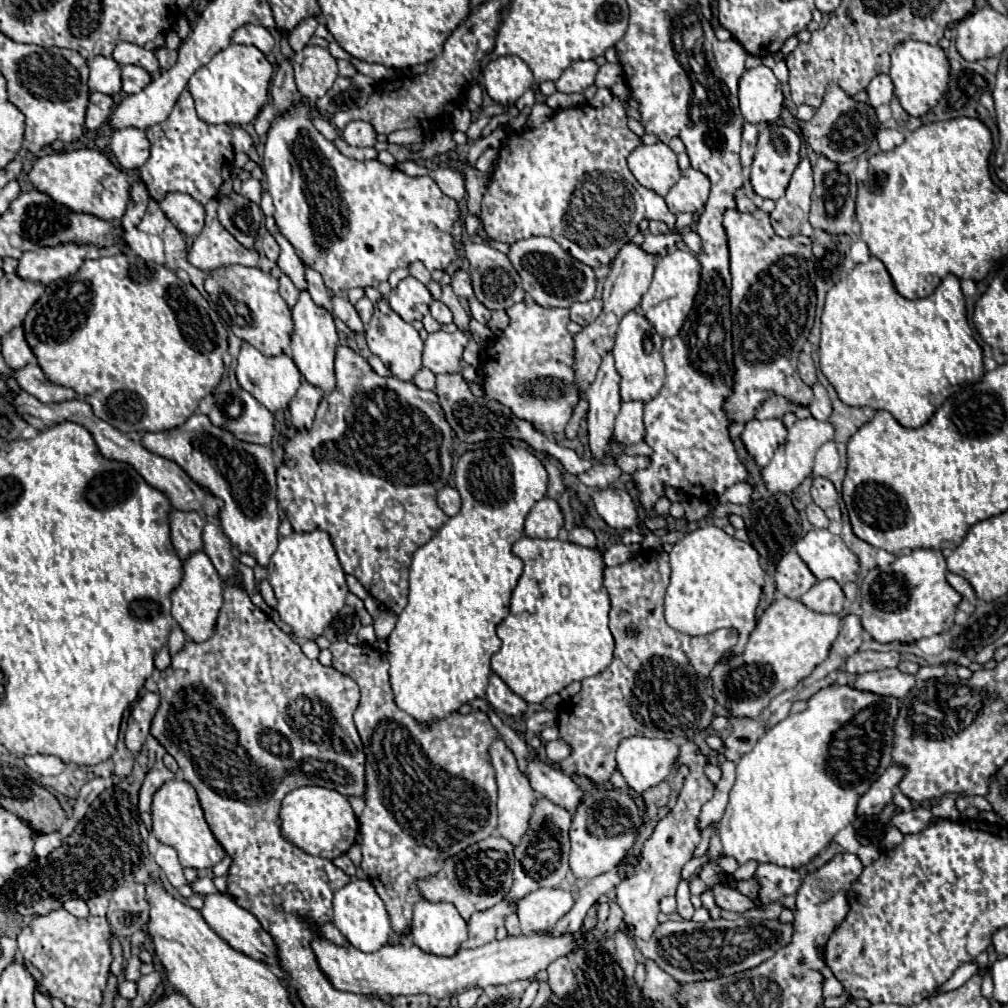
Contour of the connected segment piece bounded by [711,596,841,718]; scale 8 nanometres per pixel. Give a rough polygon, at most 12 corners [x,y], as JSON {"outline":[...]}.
{"outline":[[779,596],[743,654],[713,666],[715,702],[757,718],[827,658],[837,614]]}

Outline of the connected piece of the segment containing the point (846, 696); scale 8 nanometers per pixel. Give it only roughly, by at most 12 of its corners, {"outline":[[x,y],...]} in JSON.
{"outline":[[845,684],[737,762],[723,854],[799,868],[889,768],[899,700]]}

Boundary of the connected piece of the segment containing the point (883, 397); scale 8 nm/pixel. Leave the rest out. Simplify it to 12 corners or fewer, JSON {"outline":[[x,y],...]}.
{"outline":[[881,260],[825,298],[821,372],[919,428],[983,354],[959,280],[907,300]]}

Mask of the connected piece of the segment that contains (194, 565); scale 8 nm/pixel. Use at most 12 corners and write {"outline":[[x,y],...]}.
{"outline":[[205,552],[189,554],[169,594],[171,616],[203,642],[223,606]]}

